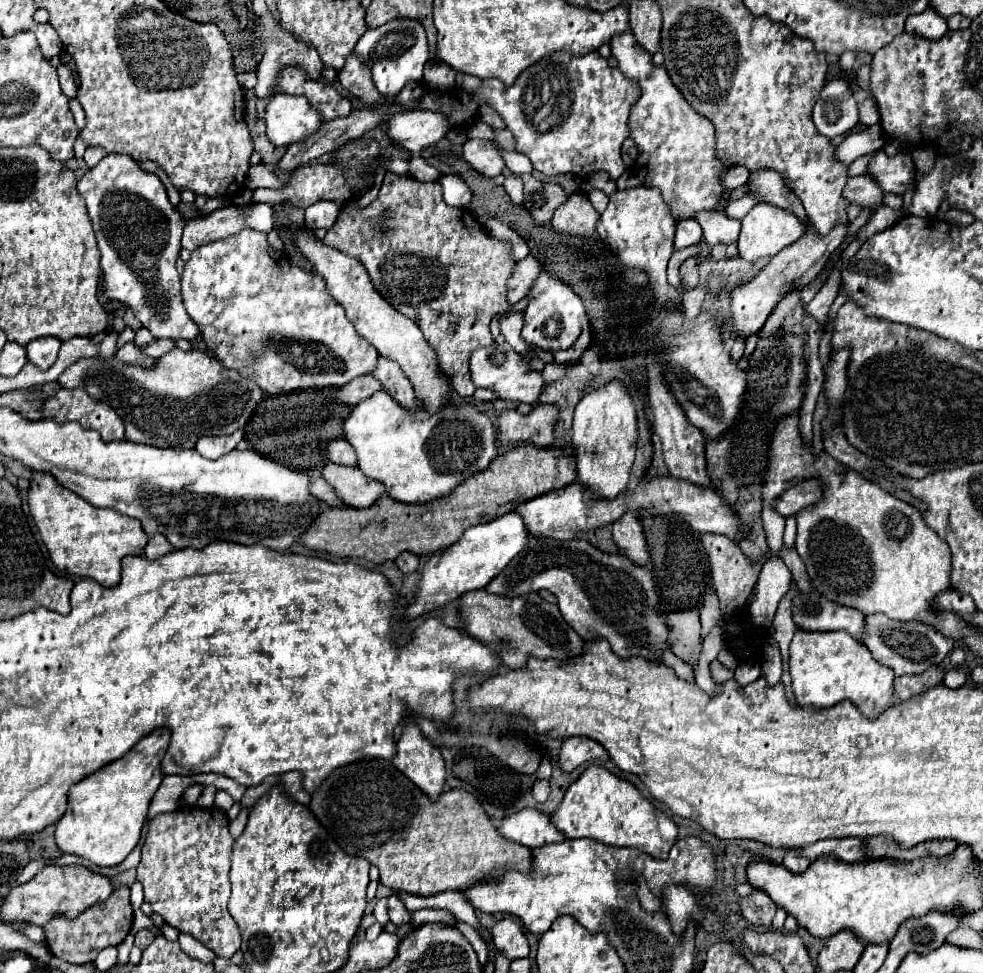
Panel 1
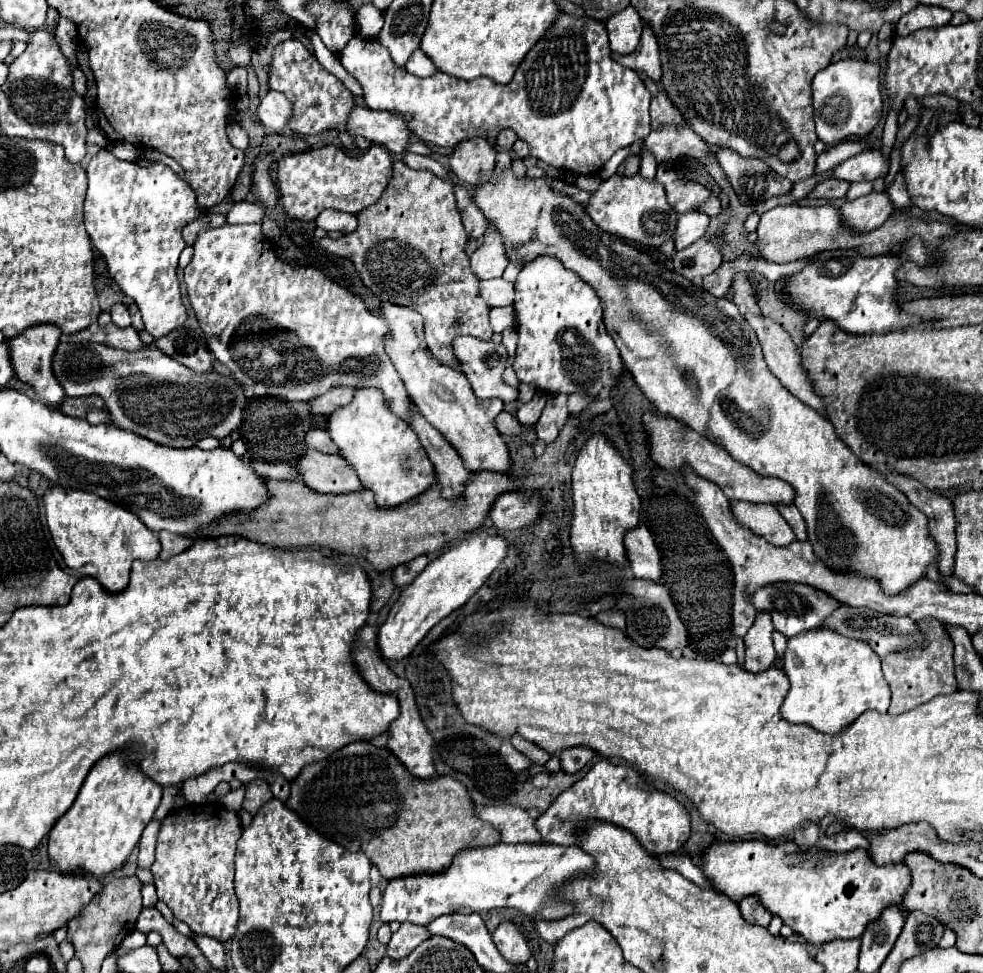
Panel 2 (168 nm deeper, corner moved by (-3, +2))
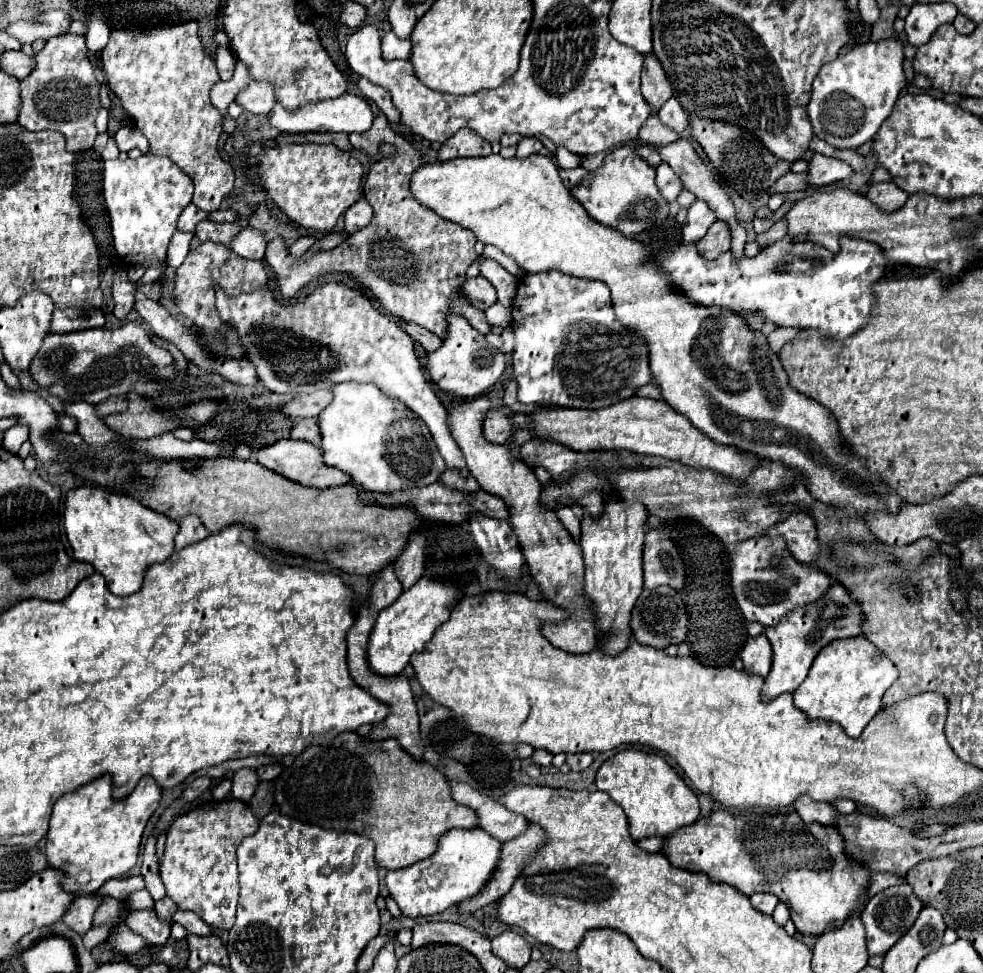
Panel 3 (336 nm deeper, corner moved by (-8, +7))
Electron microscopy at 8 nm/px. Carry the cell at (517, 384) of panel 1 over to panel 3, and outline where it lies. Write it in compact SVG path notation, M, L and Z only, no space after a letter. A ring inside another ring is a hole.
M451 314L447 316L447 340L443 340L435 352L425 352L423 366L427 368L431 382L435 382L443 394L453 398L475 398L485 394L487 388L491 388L501 378L505 370L505 356L491 350L485 336L471 328L463 316ZM475 354L481 356L475 358Z

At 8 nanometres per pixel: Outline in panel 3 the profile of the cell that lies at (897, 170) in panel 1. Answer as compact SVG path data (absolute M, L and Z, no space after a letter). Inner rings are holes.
M819 152L813 154L809 160L809 170L807 170L807 184L811 186L827 186L837 180L847 180L851 176L851 166L843 160L823 156Z

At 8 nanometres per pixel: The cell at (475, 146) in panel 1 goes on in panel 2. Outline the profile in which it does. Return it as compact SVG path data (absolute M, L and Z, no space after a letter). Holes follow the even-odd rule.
M482 137L464 139L458 143L456 151L450 155L450 171L462 183L486 183L490 179L490 171L494 171L496 149L488 145Z

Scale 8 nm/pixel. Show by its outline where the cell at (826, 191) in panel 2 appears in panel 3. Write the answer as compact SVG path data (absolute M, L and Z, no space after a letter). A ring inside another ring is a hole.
M785 174L781 176L771 188L769 188L769 194L779 194L779 192L797 192L797 190L807 190L809 184L807 184L807 176L805 174Z

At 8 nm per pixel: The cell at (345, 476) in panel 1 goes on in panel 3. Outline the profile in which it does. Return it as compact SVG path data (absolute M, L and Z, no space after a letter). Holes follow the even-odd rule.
M279 440L271 446L265 446L257 452L257 462L301 486L311 486L311 488L331 488L331 486L339 486L339 484L347 484L351 480L351 476L347 476L345 472L339 472L337 468L325 466L323 464L323 452L309 444L309 442L299 442L299 440Z

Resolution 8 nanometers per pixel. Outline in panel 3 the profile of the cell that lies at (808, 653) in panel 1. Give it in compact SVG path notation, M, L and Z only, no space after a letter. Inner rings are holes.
M865 636L841 638L833 640L817 654L809 676L793 692L793 700L795 706L807 714L807 718L837 722L851 738L857 738L865 724L881 710L881 698L895 678L897 668L891 660L887 660L887 656L883 656L883 652L879 652L875 644L865 640Z

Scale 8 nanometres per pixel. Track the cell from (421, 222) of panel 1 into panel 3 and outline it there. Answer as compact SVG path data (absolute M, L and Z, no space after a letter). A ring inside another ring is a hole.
M383 112L375 116L373 126L367 132L349 134L349 140L357 152L361 152L363 146L381 146L383 142L395 148L395 154L383 156L371 166L371 172L367 174L363 184L365 198L375 210L373 218L363 230L351 234L335 250L313 252L309 260L293 260L287 254L287 246L281 238L269 242L265 258L277 276L281 294L289 300L297 294L299 288L303 288L311 280L339 272L349 274L361 284L365 284L389 314L415 322L441 338L447 332L445 316L451 312L459 312L469 320L475 330L479 330L481 334L489 334L491 328L485 320L485 312L475 310L465 300L453 298L457 284L465 280L465 270L473 264L477 256L473 248L477 242L475 234L455 222L437 216L433 210L419 204L409 190L411 174L423 164L421 154L405 138L391 132L387 116Z

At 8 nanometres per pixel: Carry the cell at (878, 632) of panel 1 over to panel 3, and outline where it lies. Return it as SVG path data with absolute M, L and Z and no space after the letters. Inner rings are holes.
M831 582L831 588L819 600L815 600L815 606L797 608L797 612L791 612L791 616L787 616L783 624L765 628L765 636L773 650L773 662L771 672L765 676L765 684L761 688L761 700L771 702L785 692L795 692L807 678L807 672L821 648L839 638L861 636L861 618L863 614L859 612L857 602L847 594L847 590L841 584Z

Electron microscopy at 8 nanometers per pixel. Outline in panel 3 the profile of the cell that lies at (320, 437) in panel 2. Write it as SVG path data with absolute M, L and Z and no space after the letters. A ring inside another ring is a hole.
M295 420L293 428L291 428L291 438L305 440L305 442L311 442L315 446L321 446L317 420Z

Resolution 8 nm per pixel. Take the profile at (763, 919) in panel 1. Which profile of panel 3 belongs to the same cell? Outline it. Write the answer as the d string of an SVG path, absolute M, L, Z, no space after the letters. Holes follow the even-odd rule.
M753 894L751 896L751 904L755 904L755 908L763 914L773 914L777 902L779 900L773 894Z

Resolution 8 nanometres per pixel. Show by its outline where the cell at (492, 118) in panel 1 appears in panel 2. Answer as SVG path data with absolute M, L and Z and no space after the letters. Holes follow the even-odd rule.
M502 129L502 131L498 133L498 137L496 137L496 145L498 145L500 149L504 149L504 151L510 151L510 147L512 147L514 141L516 141L516 133L510 131L510 129Z

